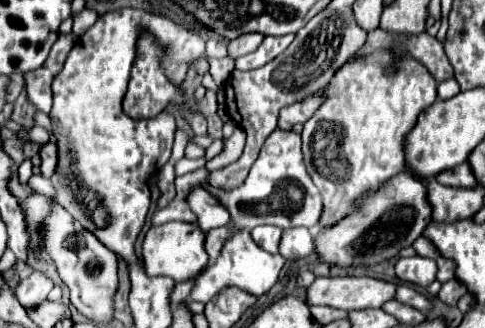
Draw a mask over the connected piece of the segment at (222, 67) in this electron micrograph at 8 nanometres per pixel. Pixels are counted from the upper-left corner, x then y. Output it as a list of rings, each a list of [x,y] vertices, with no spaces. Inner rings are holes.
[[[227,56],[222,59],[209,58],[208,61],[210,63],[210,73],[215,83],[222,85],[234,70],[234,59]]]

